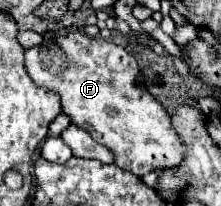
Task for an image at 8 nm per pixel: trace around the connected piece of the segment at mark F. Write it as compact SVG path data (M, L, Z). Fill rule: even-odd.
M81 32L51 34L43 44L25 50L25 68L31 80L61 96L61 108L73 124L87 130L115 154L115 164L145 176L155 168L179 166L183 142L177 138L169 114L141 84L135 84L139 66L123 46L89 38Z

